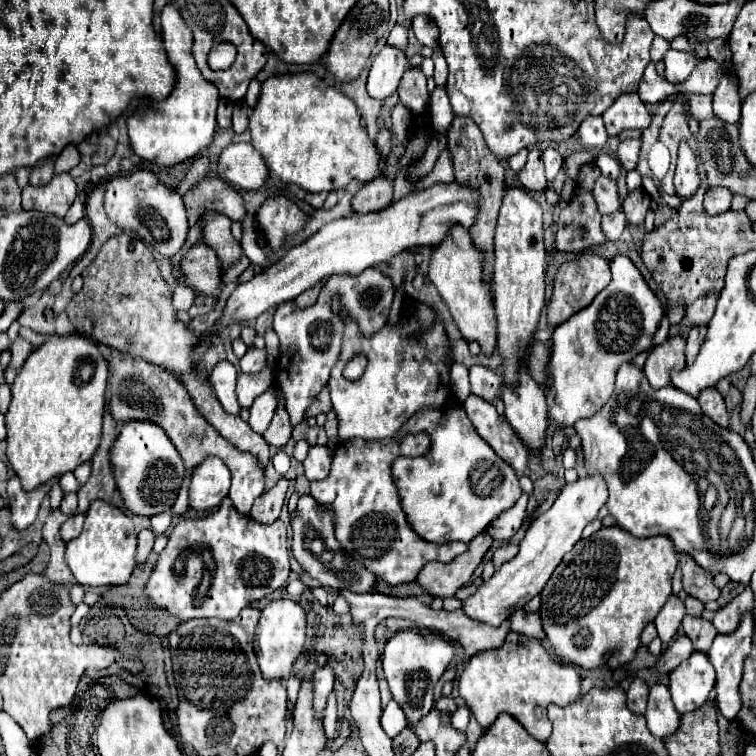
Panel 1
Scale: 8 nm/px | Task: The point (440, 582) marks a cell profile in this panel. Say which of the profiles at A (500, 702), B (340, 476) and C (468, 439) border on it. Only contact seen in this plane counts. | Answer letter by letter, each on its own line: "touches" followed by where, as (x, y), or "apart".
A: apart
B: touches (440, 561)
C: touches (476, 536)

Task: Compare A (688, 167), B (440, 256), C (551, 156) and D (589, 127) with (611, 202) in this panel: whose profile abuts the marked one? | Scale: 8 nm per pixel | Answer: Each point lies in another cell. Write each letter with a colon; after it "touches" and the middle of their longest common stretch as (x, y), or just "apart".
A: apart
B: apart
C: apart
D: apart

